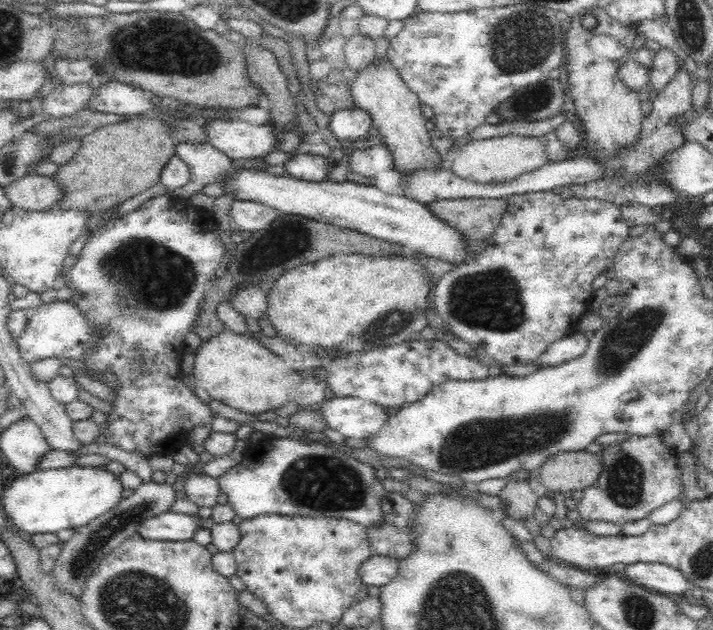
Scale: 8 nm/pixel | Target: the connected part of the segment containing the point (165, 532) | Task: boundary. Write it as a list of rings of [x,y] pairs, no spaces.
[[[162,512],[144,520],[136,530],[142,537],[152,540],[190,540],[200,530],[200,516],[182,512]]]

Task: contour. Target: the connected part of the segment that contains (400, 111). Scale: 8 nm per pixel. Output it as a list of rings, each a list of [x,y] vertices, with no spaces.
[[[387,56],[376,58],[373,64],[358,71],[351,81],[351,96],[355,107],[372,115],[372,126],[376,126],[384,145],[392,153],[392,168],[400,174],[416,169],[442,169],[442,158],[431,146],[431,139],[424,124],[427,119],[422,116],[418,96],[404,83],[400,73],[394,68]]]

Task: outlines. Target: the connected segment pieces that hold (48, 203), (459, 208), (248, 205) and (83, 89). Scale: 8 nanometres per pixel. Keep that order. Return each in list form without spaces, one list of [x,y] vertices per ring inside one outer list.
[[[38,173],[26,175],[14,180],[8,186],[2,186],[12,207],[24,210],[45,211],[55,208],[58,200],[64,197],[62,185],[53,176]]]
[[[457,198],[434,200],[428,207],[432,213],[458,229],[468,241],[486,239],[498,228],[502,216],[508,212],[503,198]]]
[[[235,199],[229,211],[234,229],[249,230],[250,232],[267,227],[278,218],[279,214],[278,210],[262,202],[240,199]]]
[[[60,83],[52,91],[46,92],[40,111],[50,117],[67,117],[89,105],[94,87],[88,83],[75,85]]]

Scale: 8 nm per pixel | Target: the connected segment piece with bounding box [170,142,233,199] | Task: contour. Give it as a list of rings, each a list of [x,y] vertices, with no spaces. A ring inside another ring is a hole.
[[[178,142],[175,154],[188,165],[191,172],[186,186],[170,192],[176,198],[186,199],[196,192],[205,192],[205,187],[210,183],[222,180],[233,170],[232,159],[209,142]]]

